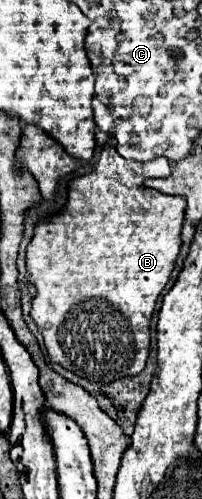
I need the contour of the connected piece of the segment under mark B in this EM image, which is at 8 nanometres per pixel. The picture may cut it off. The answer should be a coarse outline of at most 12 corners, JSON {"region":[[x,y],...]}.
{"region":[[110,137],[36,225],[26,271],[50,361],[138,375],[180,253],[166,157]]}

